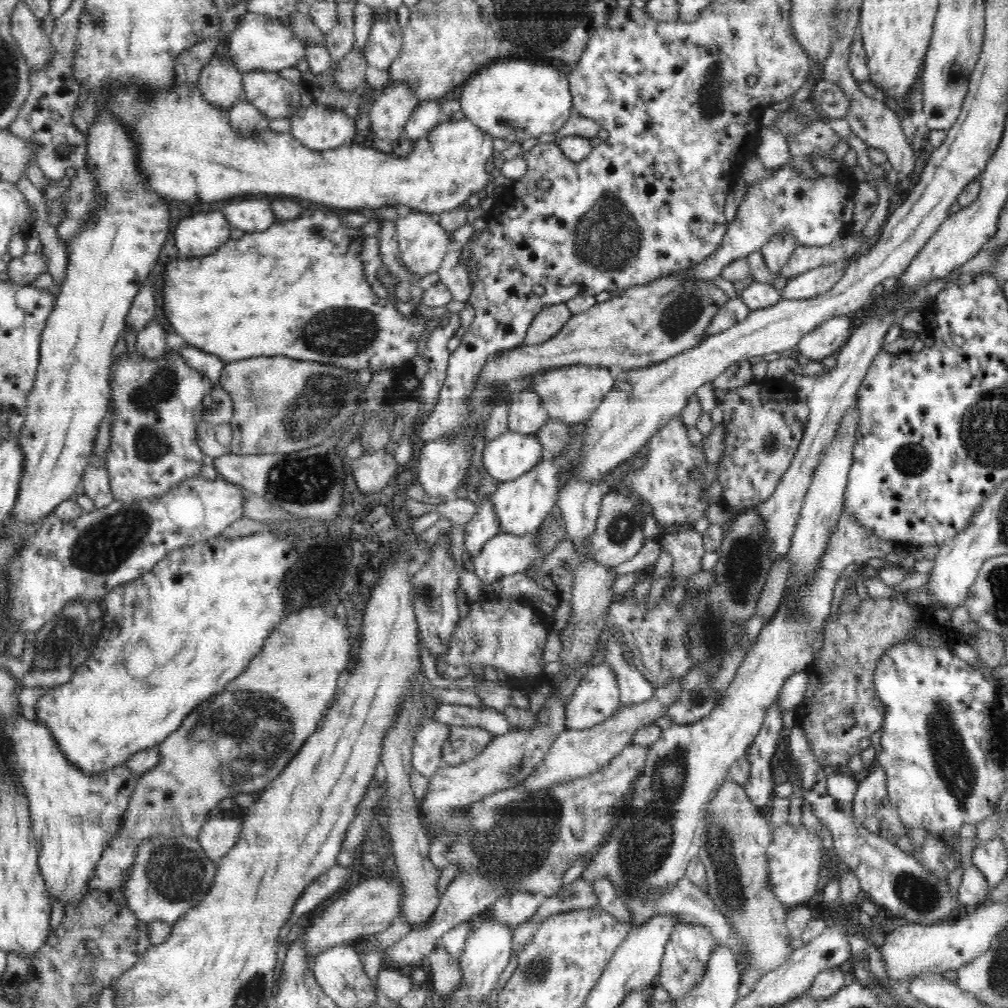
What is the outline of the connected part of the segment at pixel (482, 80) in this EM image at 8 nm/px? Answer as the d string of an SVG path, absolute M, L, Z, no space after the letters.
M526 60L498 62L474 74L460 88L461 110L477 128L493 138L529 143L542 133L555 133L575 114L568 73Z

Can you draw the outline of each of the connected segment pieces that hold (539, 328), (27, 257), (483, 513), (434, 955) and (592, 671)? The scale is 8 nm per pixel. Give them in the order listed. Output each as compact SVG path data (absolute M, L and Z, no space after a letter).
M566 303L544 307L527 330L524 344L535 345L552 338L569 320L572 312Z
M44 252L24 253L14 258L7 267L9 281L16 286L30 286L40 274L44 274L48 266L48 258Z
M490 497L477 500L480 502L478 513L472 516L463 530L463 542L471 558L485 548L486 542L501 532L496 511L490 503Z
M440 944L427 958L426 968L430 972L429 983L440 994L448 996L464 985L459 960L453 958Z
M604 662L590 667L575 688L566 709L570 730L588 730L610 718L619 701L619 684L614 671Z

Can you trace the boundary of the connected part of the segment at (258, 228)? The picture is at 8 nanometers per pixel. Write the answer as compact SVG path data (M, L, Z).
M240 200L224 206L224 216L231 226L248 232L264 232L278 221L270 202L266 200Z

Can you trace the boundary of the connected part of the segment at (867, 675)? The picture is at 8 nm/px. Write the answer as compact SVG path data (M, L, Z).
M850 581L837 620L826 620L823 647L806 668L808 688L802 703L795 708L796 723L804 730L816 762L823 769L844 768L853 754L860 754L859 741L881 730L885 708L875 691L873 674L887 648L904 641L952 646L956 629L938 626L931 617L932 609L925 613L912 609L905 597L863 601Z

